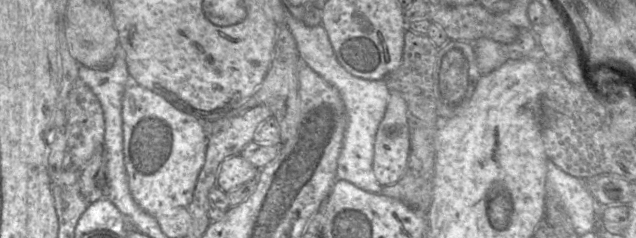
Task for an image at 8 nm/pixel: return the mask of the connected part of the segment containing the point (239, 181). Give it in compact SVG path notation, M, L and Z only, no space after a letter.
M241 155L226 158L220 165L216 185L228 193L258 177L260 170Z

